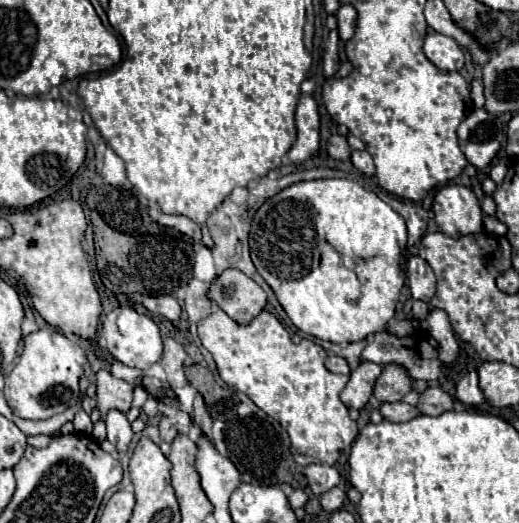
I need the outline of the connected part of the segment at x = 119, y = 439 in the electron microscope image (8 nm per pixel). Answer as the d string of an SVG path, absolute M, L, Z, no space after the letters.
M111 410L105 418L105 424L107 424L107 440L115 444L117 452L127 452L133 438L133 430L125 414L119 410Z

